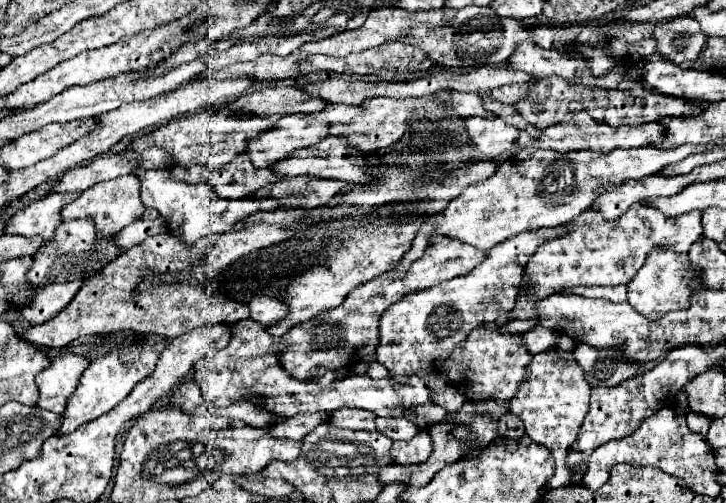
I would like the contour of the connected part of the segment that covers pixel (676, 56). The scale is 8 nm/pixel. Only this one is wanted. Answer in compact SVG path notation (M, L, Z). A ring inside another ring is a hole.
M676 17L660 25L654 29L654 39L658 43L658 53L676 65L696 61L706 43L698 21L690 17Z

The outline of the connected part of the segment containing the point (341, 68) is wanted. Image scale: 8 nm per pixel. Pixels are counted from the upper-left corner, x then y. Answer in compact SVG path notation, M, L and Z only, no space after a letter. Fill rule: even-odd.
M390 41L390 43L384 43L380 47L362 51L362 53L346 55L342 59L338 59L338 57L334 59L334 57L326 57L326 55L312 55L306 61L300 63L300 69L302 69L302 73L308 73L312 69L326 69L326 71L334 71L334 73L340 73L340 75L342 73L346 73L346 75L376 75L382 81L408 81L410 73L414 77L420 77L420 73L430 71L432 65L434 63L414 45L406 45L402 41Z

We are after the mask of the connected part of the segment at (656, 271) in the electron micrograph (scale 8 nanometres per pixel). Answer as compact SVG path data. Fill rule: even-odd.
M652 249L640 267L640 271L634 275L634 279L626 285L628 287L628 303L642 313L644 317L660 317L668 311L678 311L690 307L690 297L696 291L702 291L702 277L698 269L690 265L688 253L678 253L670 249Z

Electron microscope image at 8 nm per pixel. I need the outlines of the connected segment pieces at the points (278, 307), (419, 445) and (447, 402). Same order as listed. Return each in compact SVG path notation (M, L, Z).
M254 295L252 301L248 303L248 307L250 307L250 319L258 321L266 327L278 323L288 313L288 307L282 301L268 297L268 295Z
M424 429L410 441L394 441L390 449L394 465L426 463L430 453L432 453L432 439Z
M446 389L446 391L432 391L434 403L442 405L448 413L456 413L458 407L462 407L466 403L466 397L456 391L456 389Z

